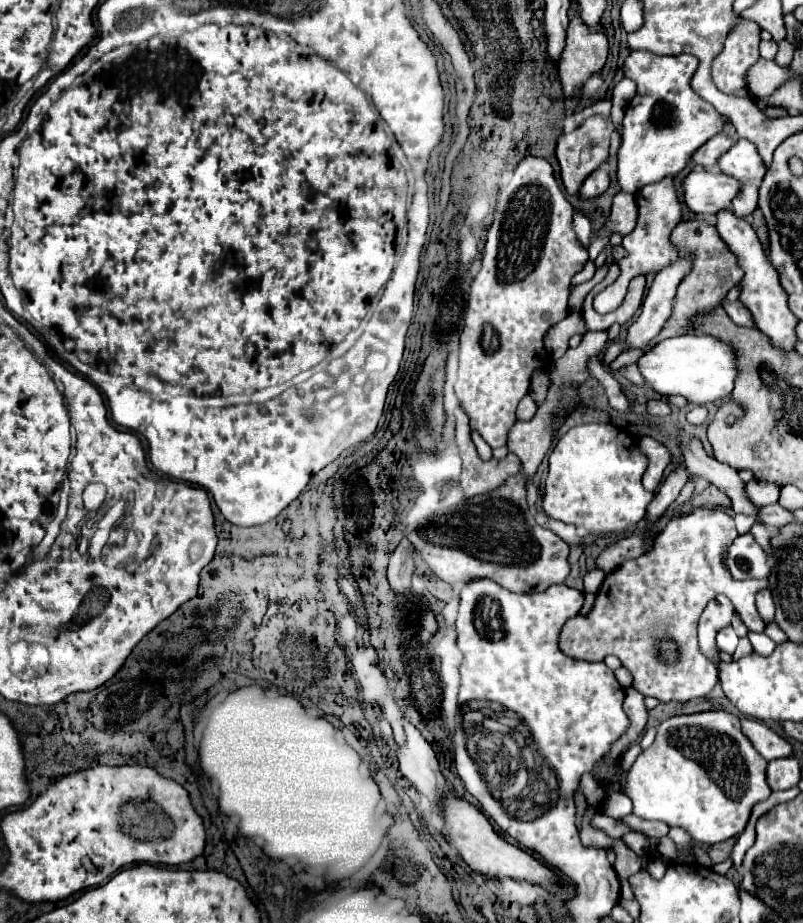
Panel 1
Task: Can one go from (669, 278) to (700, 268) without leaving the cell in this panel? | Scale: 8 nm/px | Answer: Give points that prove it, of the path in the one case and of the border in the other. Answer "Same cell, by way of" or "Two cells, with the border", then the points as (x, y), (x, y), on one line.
Two cells, with the border (648, 347), (654, 339), (658, 338), (663, 326), (671, 317), (678, 285), (690, 273), (690, 257), (680, 257)

